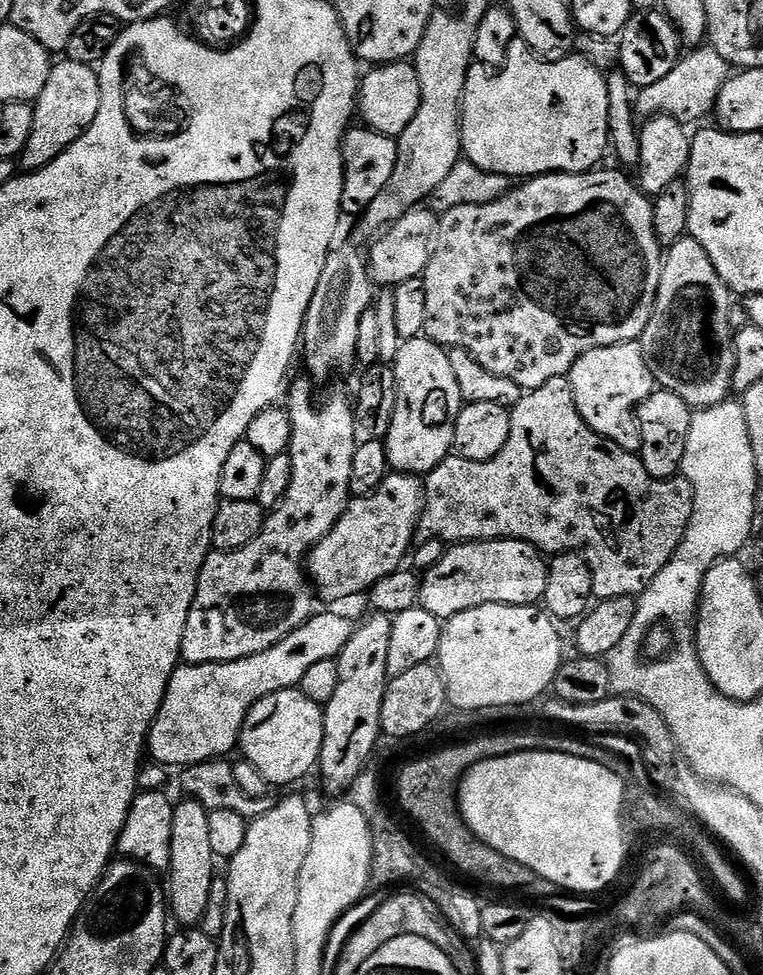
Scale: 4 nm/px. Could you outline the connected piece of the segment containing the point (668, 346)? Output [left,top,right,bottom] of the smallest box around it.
[642,234,736,410]

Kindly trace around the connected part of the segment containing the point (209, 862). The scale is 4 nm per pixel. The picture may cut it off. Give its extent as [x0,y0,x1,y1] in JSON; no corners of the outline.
[166,798,218,926]

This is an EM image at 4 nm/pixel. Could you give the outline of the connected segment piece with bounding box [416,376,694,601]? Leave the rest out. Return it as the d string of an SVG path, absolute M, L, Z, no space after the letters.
M567 376L550 378L546 386L538 386L527 394L521 395L515 408L511 409L510 434L506 438L506 446L498 450L496 456L489 460L468 460L459 454L447 456L442 463L427 473L426 491L424 494L424 508L420 511L420 521L416 524L416 530L421 541L431 538L444 541L445 545L466 544L474 540L525 540L532 544L541 553L559 554L562 552L574 552L582 550L582 555L590 566L592 575L592 595L597 601L606 598L622 598L623 596L639 596L646 590L648 583L655 578L658 570L670 562L670 558L678 550L682 538L688 529L688 523L694 510L694 490L690 482L683 474L670 477L669 480L656 480L650 474L646 474L646 466L640 461L639 455L634 452L622 450L614 442L602 438L578 414L578 406L574 406L574 394Z

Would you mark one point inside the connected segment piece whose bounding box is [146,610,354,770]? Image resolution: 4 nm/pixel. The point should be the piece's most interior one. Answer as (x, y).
(200, 719)

